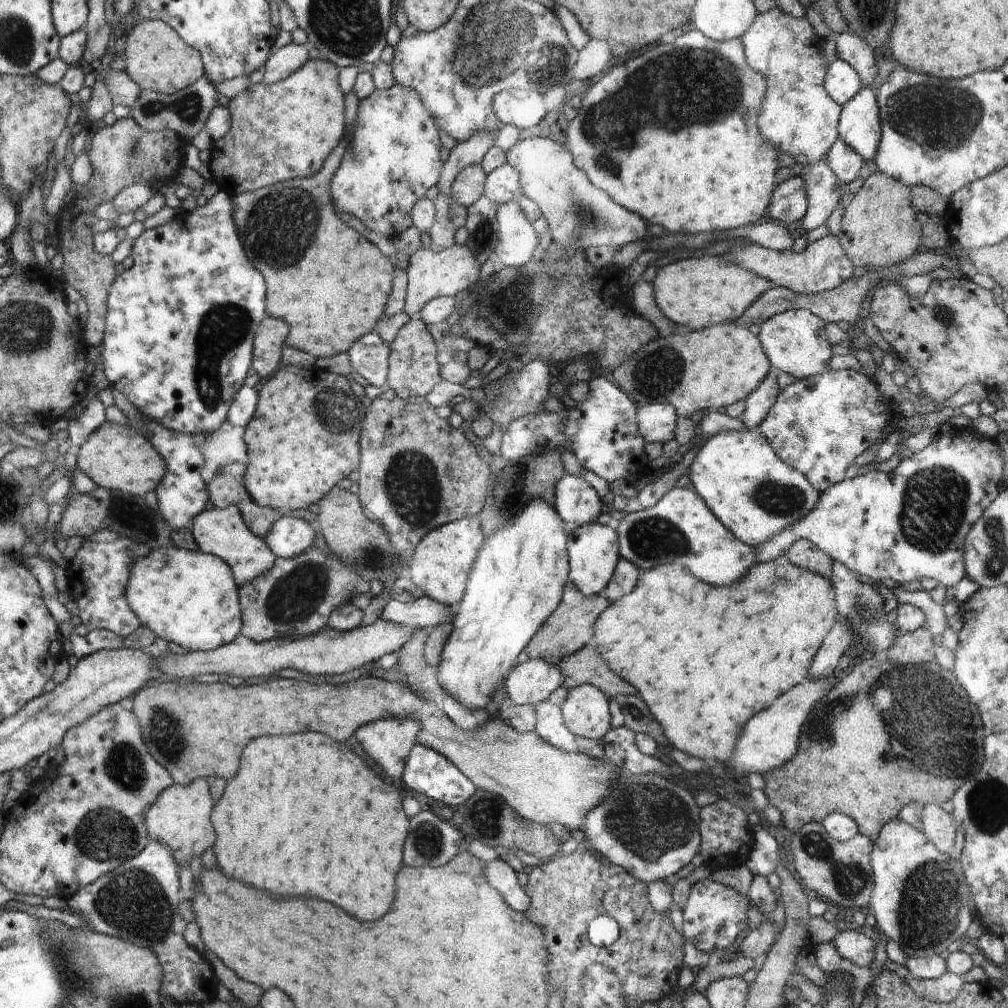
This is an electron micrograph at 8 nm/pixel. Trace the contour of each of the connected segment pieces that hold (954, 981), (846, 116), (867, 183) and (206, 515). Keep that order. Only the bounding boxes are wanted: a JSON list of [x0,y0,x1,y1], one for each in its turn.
[[906,971,965,1003],[838,87,881,160],[837,170,922,268],[189,505,276,586]]

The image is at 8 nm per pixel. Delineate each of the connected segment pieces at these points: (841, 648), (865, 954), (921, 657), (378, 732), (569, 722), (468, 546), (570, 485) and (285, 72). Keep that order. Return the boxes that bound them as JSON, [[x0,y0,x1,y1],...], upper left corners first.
[[810,619,853,679],[832,928,876,967],[885,625,936,665],[354,717,421,778],[561,683,612,741],[406,516,486,607],[552,475,602,526],[262,42,313,85]]

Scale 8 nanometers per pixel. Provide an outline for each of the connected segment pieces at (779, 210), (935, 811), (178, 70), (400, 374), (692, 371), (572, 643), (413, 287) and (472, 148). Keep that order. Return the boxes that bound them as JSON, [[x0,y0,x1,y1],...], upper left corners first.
[[767,176,807,226],[921,804,957,855],[121,19,206,95],[387,319,441,398],[614,322,771,418],[528,582,608,665],[403,245,478,317],[437,131,494,193]]

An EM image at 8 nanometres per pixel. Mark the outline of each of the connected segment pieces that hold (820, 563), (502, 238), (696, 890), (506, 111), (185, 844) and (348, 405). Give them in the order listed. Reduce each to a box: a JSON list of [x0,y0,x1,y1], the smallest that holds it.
[[784,540,833,579],[493,200,538,268],[683,880,751,956],[494,89,546,130],[145,777,216,866],[243,365,364,510]]

